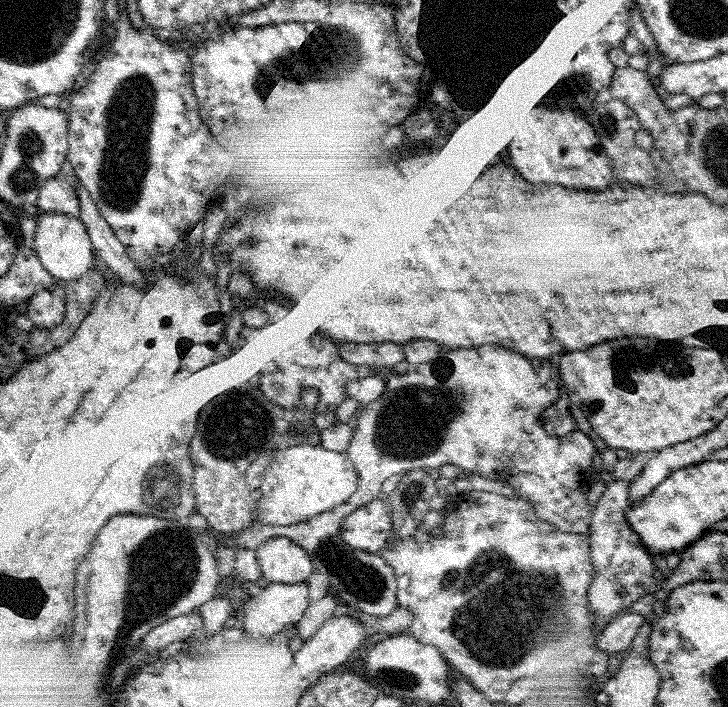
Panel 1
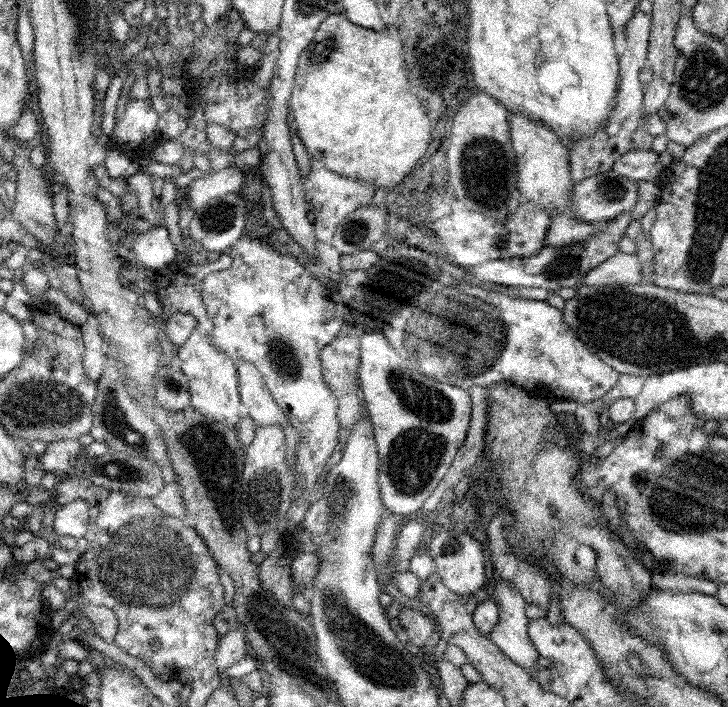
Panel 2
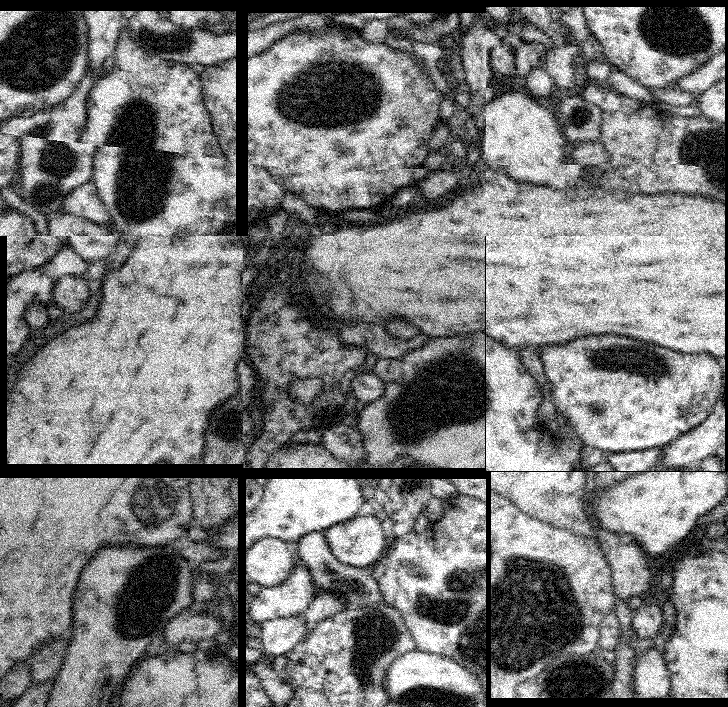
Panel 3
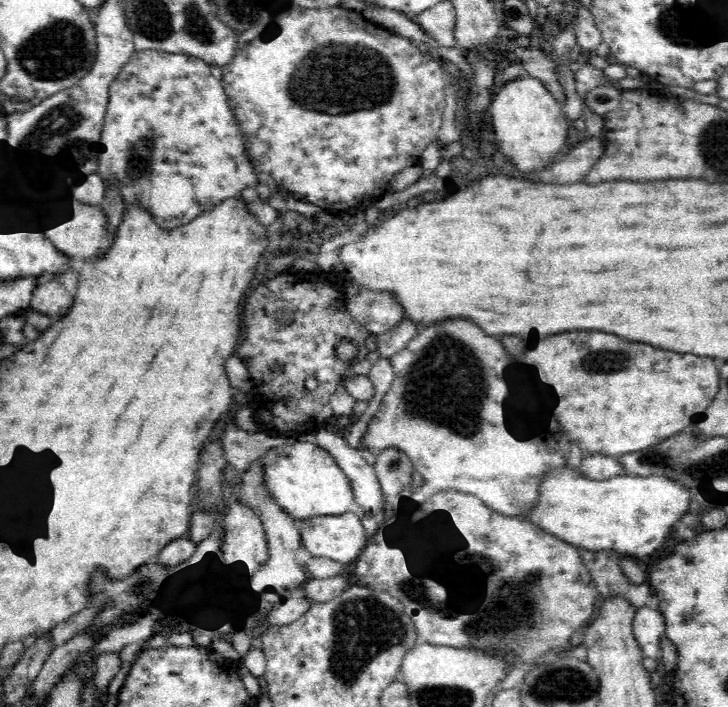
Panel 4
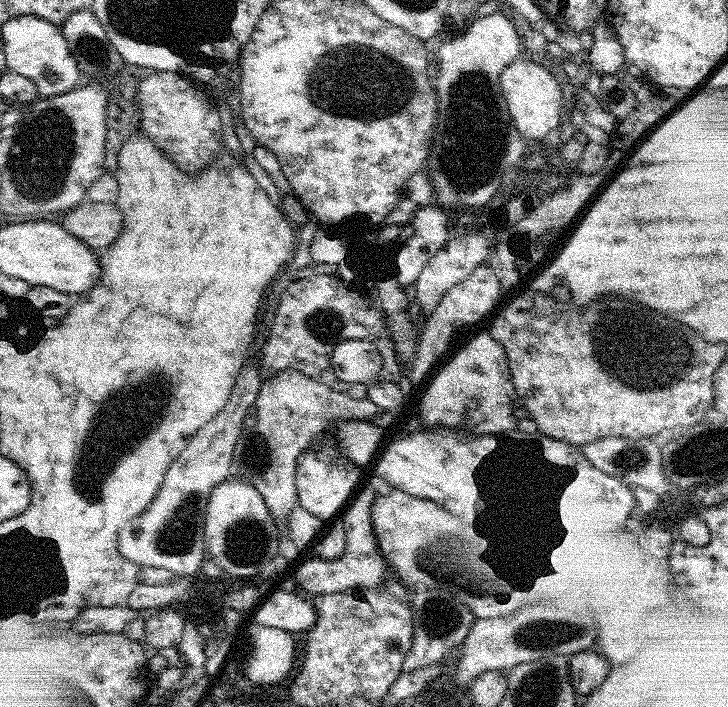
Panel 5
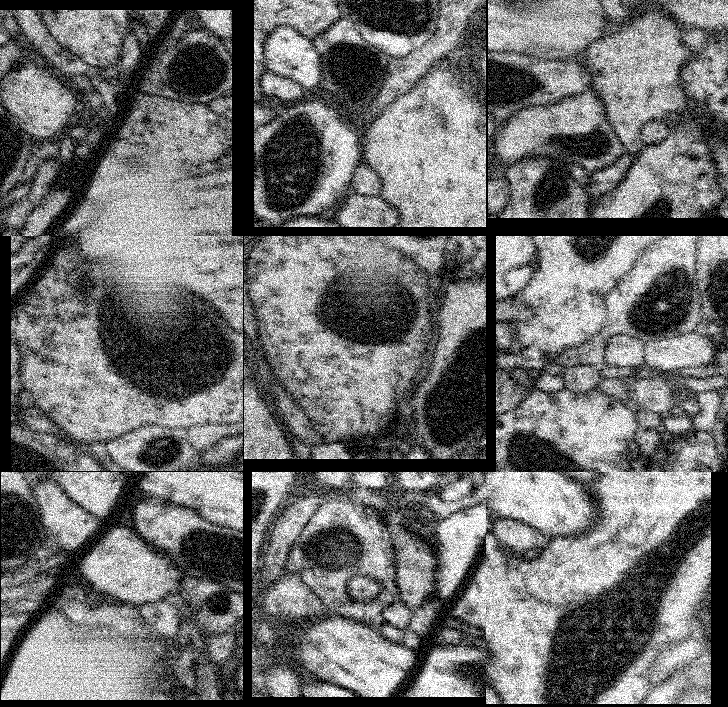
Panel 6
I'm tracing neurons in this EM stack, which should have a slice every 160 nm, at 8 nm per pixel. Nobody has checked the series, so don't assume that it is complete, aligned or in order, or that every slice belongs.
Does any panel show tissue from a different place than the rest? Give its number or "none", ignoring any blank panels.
2

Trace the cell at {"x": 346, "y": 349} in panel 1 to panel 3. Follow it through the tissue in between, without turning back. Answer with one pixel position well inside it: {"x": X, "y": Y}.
{"x": 379, "y": 342}

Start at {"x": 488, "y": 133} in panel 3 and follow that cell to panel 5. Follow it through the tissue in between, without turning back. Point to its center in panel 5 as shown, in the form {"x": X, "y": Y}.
{"x": 533, "y": 97}

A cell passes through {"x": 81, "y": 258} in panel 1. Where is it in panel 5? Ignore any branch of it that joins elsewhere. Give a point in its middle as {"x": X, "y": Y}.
{"x": 97, "y": 225}

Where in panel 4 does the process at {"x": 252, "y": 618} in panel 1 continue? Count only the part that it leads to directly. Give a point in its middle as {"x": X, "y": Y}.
{"x": 281, "y": 578}

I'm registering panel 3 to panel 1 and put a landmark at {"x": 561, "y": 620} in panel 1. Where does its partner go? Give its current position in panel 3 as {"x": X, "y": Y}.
{"x": 566, "y": 619}

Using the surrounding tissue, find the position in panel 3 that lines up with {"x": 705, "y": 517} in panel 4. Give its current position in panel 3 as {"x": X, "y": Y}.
{"x": 721, "y": 508}

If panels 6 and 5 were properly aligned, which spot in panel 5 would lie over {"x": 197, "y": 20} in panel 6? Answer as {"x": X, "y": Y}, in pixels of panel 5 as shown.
{"x": 720, "y": 29}

